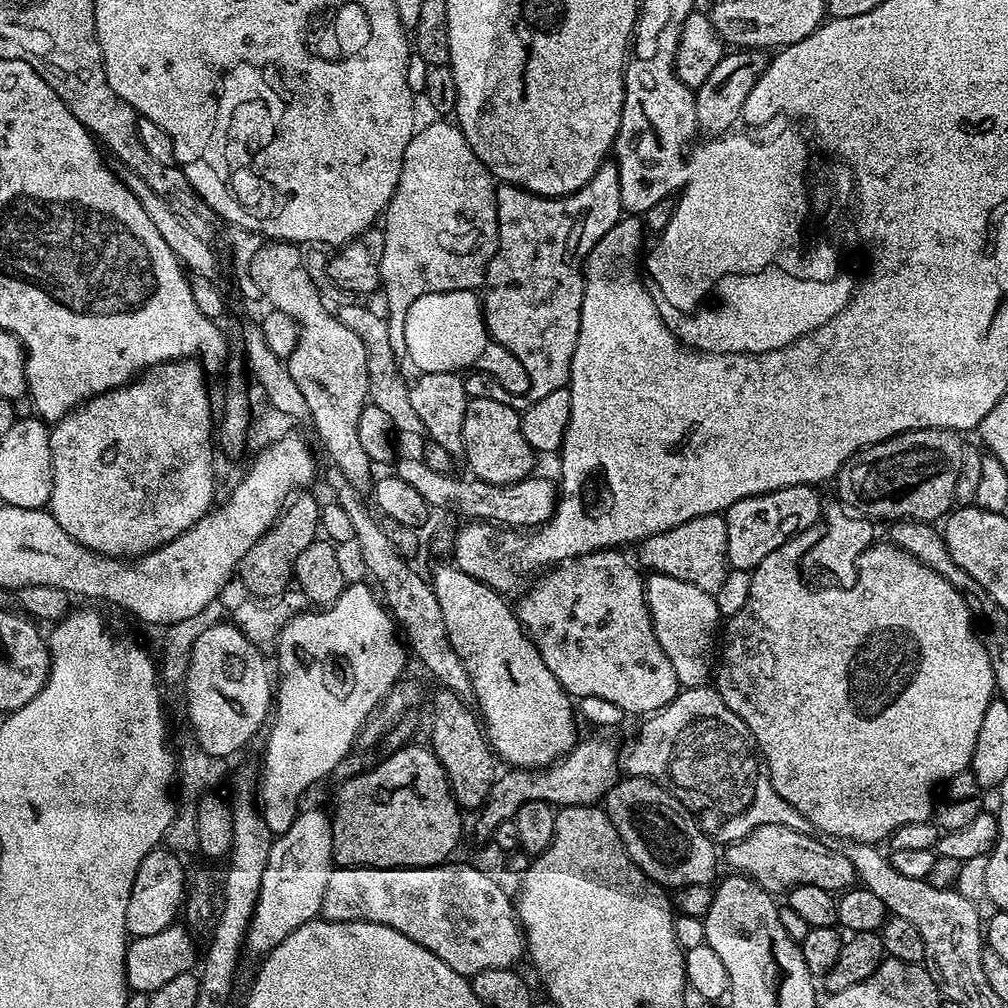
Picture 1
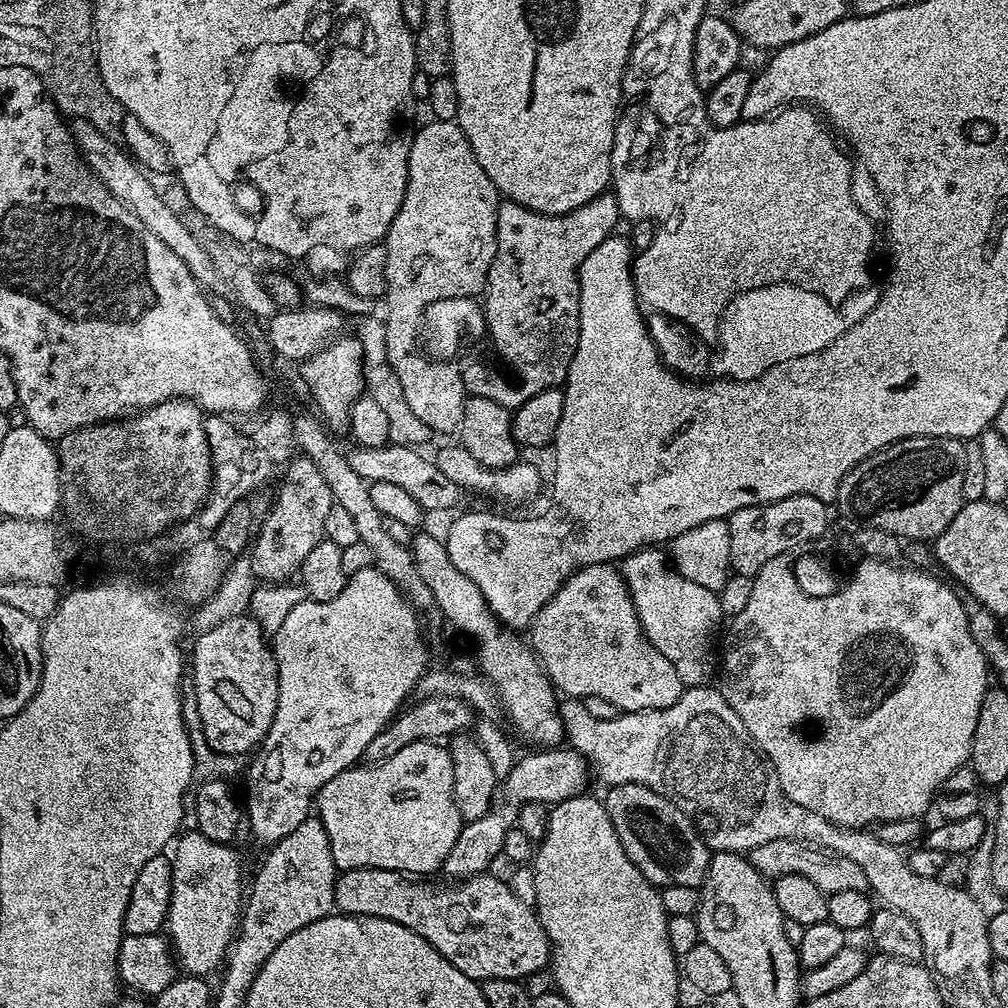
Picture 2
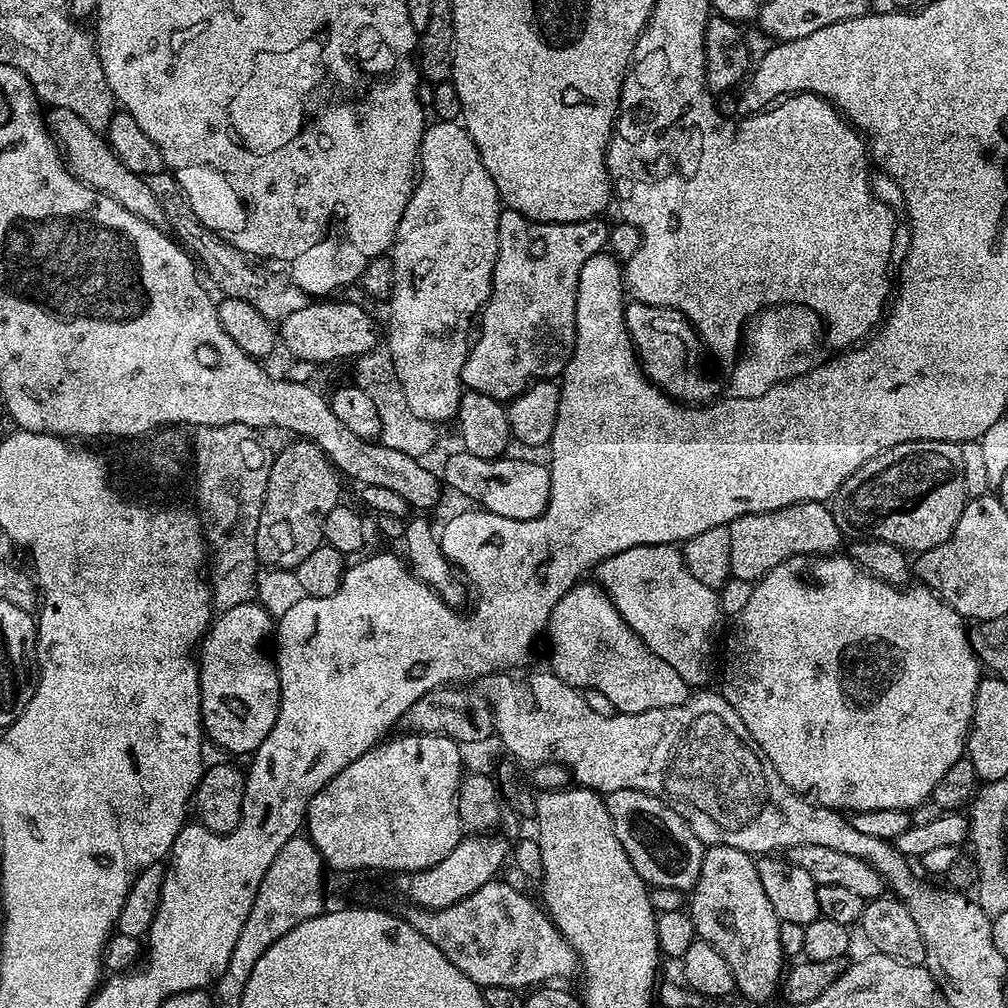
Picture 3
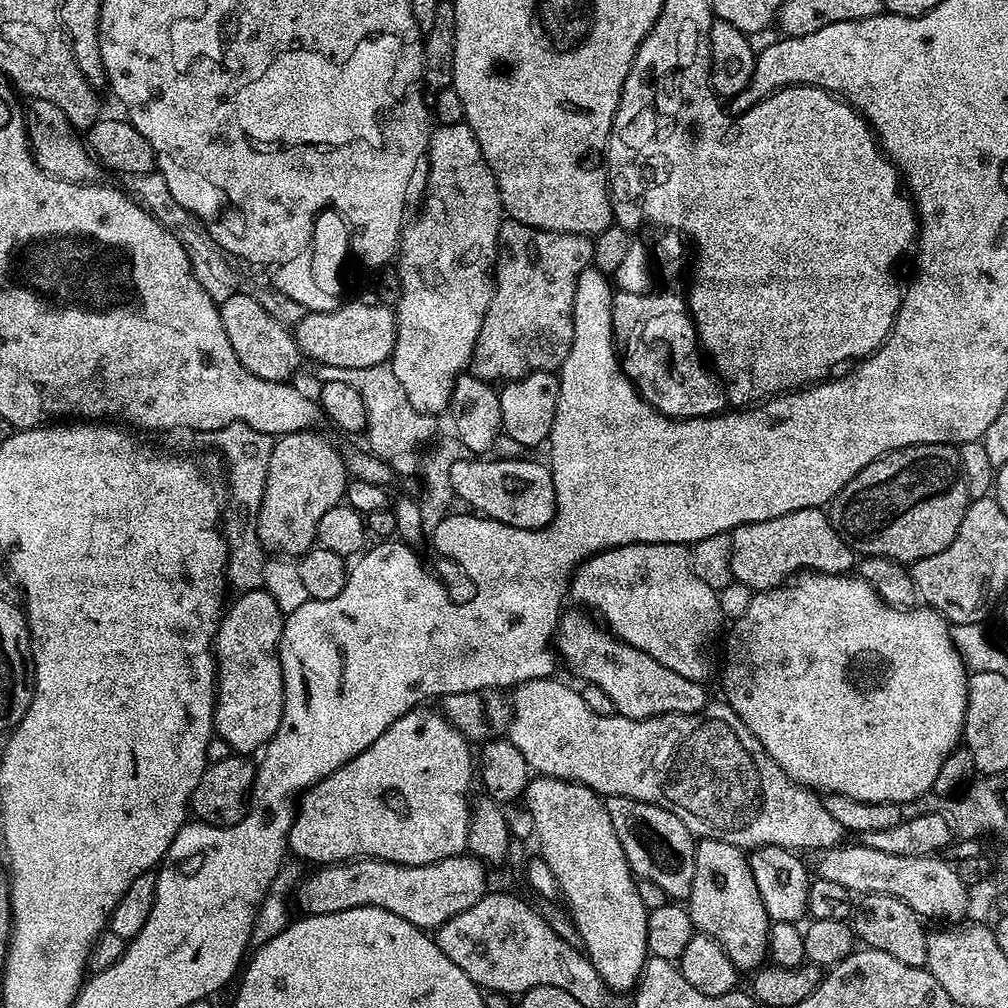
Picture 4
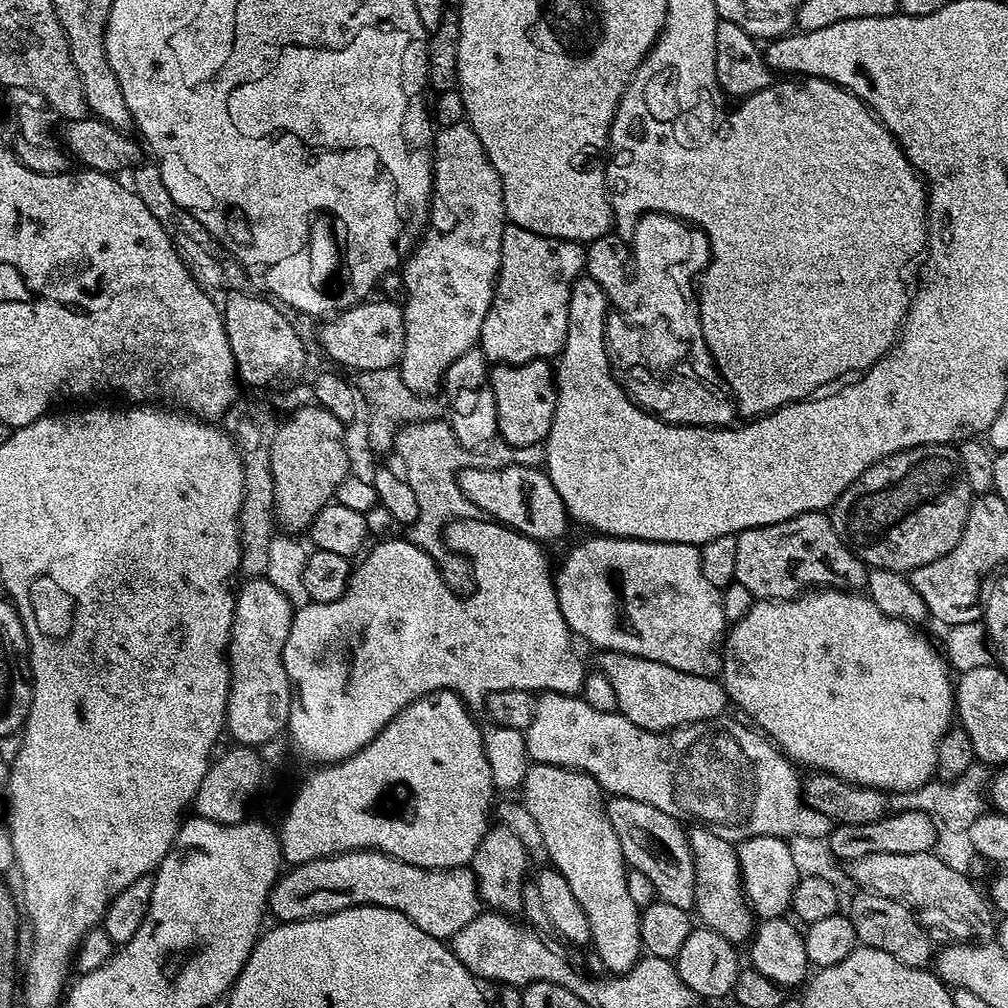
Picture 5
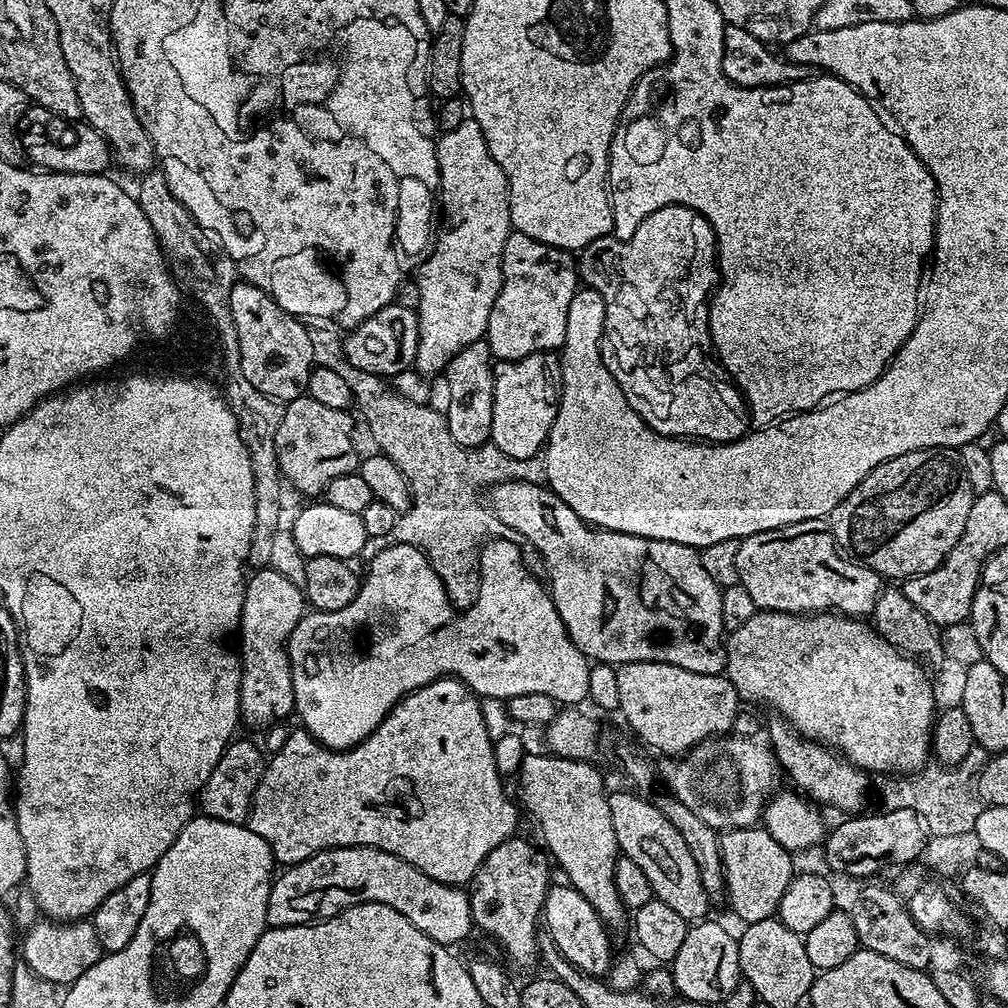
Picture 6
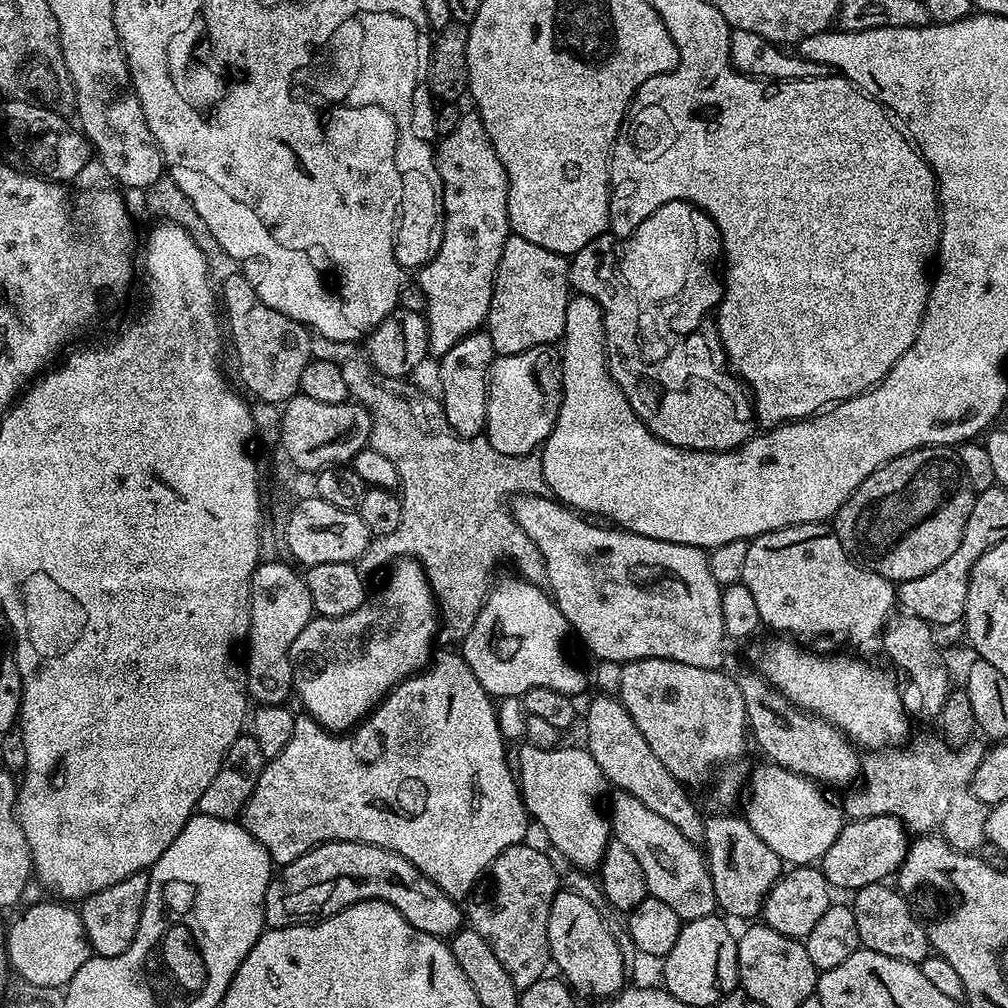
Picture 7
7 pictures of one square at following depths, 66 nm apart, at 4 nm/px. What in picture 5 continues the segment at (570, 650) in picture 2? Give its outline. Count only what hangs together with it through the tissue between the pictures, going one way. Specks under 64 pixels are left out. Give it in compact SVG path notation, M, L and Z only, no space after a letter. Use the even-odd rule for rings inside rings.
M601 651L599 656L598 671L610 678L610 686L614 686L614 695L618 697L620 715L634 722L634 726L642 726L642 730L666 732L684 724L713 720L725 711L724 704L729 703L719 679L686 674L674 670L674 666L621 652Z

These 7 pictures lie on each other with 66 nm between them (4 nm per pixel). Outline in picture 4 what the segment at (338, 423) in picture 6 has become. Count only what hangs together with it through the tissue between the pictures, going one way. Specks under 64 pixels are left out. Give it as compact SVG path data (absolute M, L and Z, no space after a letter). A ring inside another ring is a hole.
M320 430L291 432L273 443L270 470L266 470L266 494L262 498L256 529L269 553L299 558L316 544L318 522L326 510L345 499L350 473L345 457Z

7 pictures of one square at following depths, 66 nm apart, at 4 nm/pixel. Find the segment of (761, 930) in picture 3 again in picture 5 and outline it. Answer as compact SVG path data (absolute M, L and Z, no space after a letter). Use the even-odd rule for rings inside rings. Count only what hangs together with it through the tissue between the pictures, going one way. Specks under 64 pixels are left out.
M692 826L687 829L687 834L696 871L694 912L699 923L722 934L722 938L726 938L731 944L743 945L743 940L745 943L754 931L754 917L748 900L744 897L736 844L726 838L718 838L718 834L714 834L714 830L709 828Z

